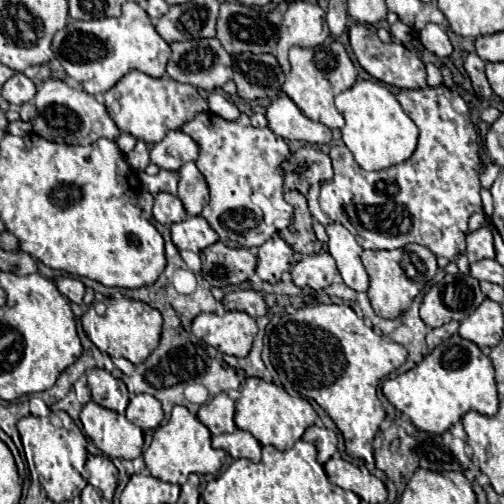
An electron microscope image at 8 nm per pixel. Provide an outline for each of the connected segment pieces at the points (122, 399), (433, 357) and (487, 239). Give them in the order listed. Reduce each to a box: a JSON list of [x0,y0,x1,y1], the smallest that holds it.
[[88,369,128,413],[382,335,498,435],[466,227,494,263]]

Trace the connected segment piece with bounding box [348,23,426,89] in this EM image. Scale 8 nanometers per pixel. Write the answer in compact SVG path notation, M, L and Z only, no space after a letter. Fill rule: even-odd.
M354 25L348 31L350 35L350 45L352 51L358 59L358 63L362 65L364 71L368 71L372 77L376 77L382 83L400 87L400 89L422 89L426 85L426 67L422 63L422 59L418 57L418 53L408 51L402 43L382 43L376 35L376 31L372 31L366 25Z

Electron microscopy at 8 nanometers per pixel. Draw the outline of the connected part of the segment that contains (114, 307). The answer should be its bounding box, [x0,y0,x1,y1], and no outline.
[82,299,162,365]

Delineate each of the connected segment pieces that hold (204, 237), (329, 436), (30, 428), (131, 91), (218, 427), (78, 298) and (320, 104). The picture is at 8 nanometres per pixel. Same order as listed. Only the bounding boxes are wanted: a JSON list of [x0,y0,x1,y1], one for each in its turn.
[[172,215,218,253],[302,425,338,465],[18,411,88,503],[106,71,210,145],[198,393,236,435],[56,277,86,305],[282,39,358,129]]

